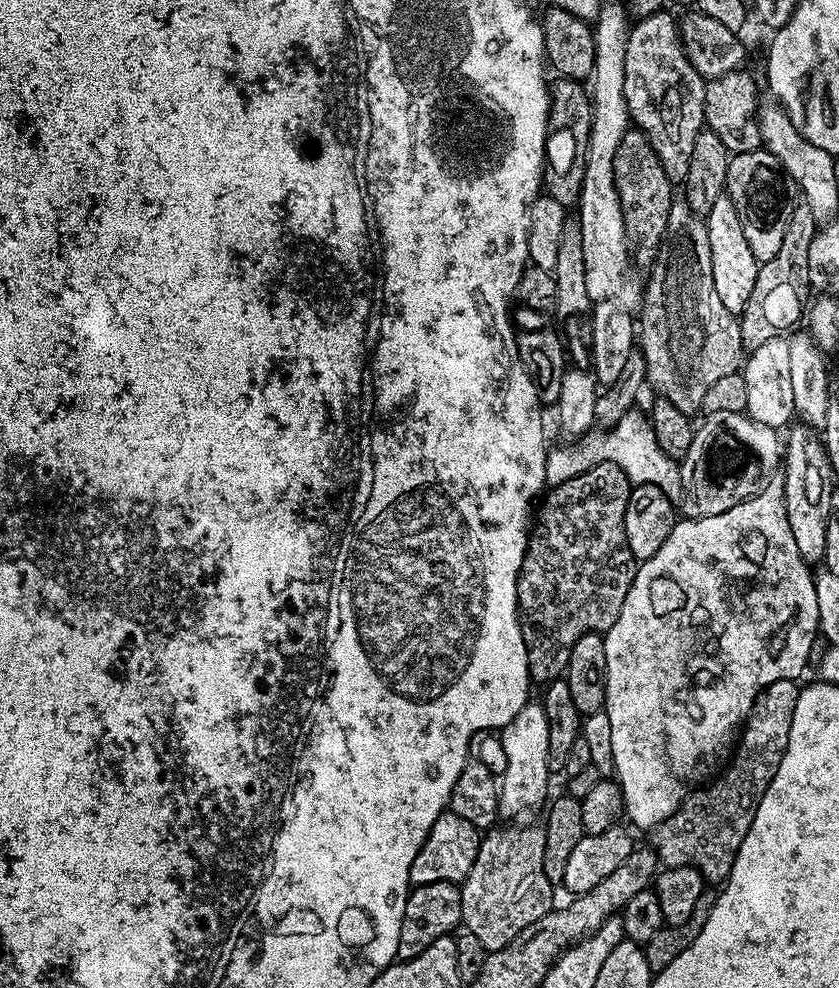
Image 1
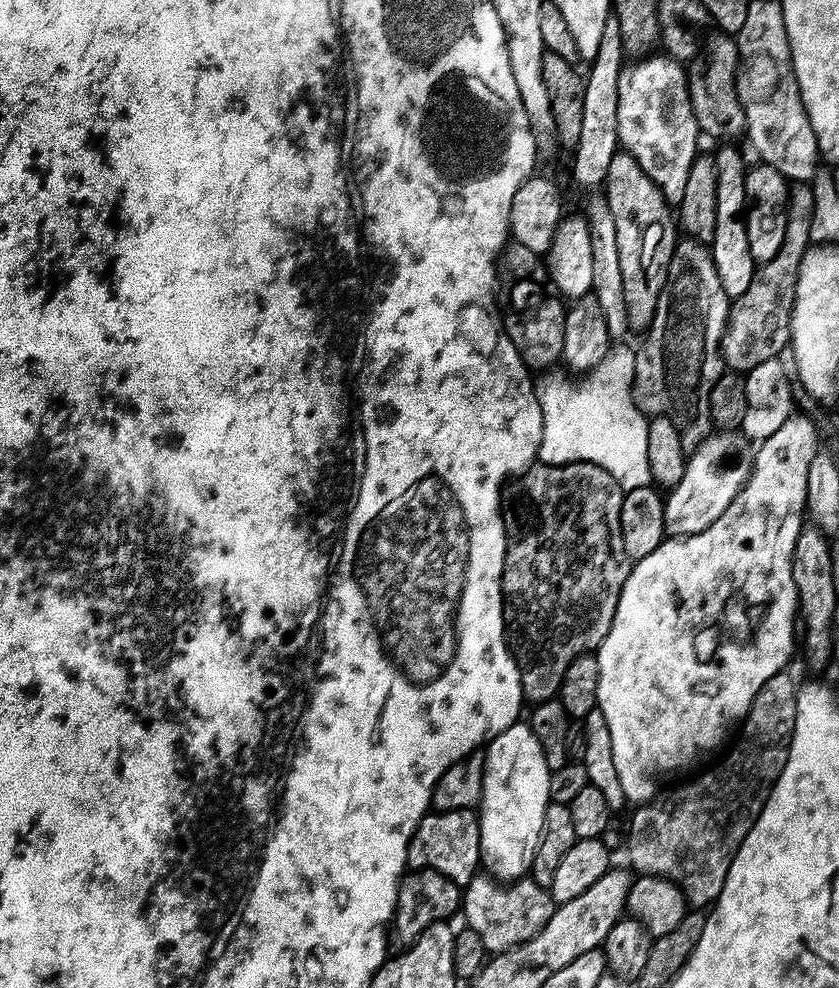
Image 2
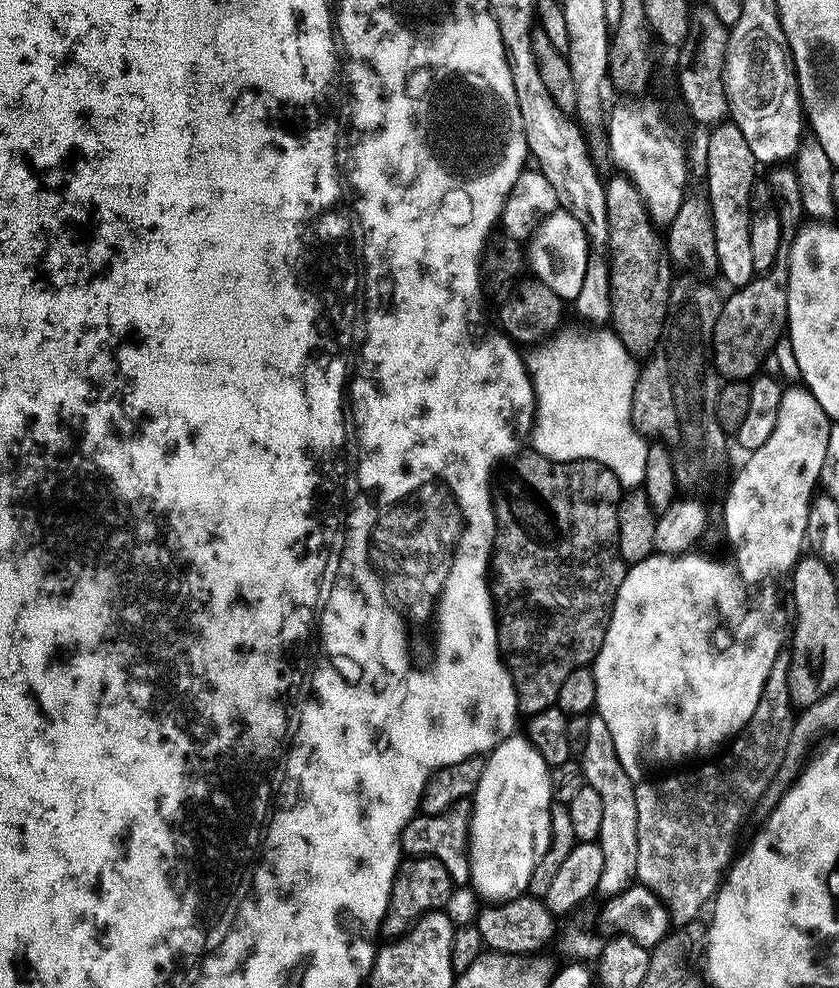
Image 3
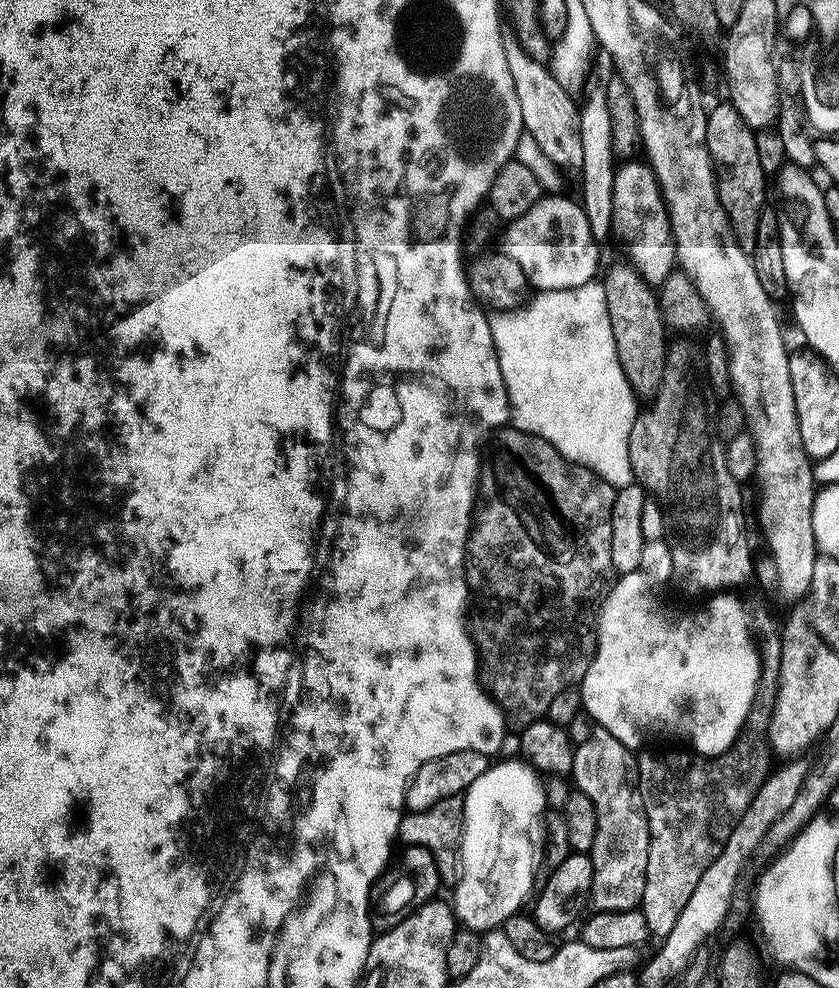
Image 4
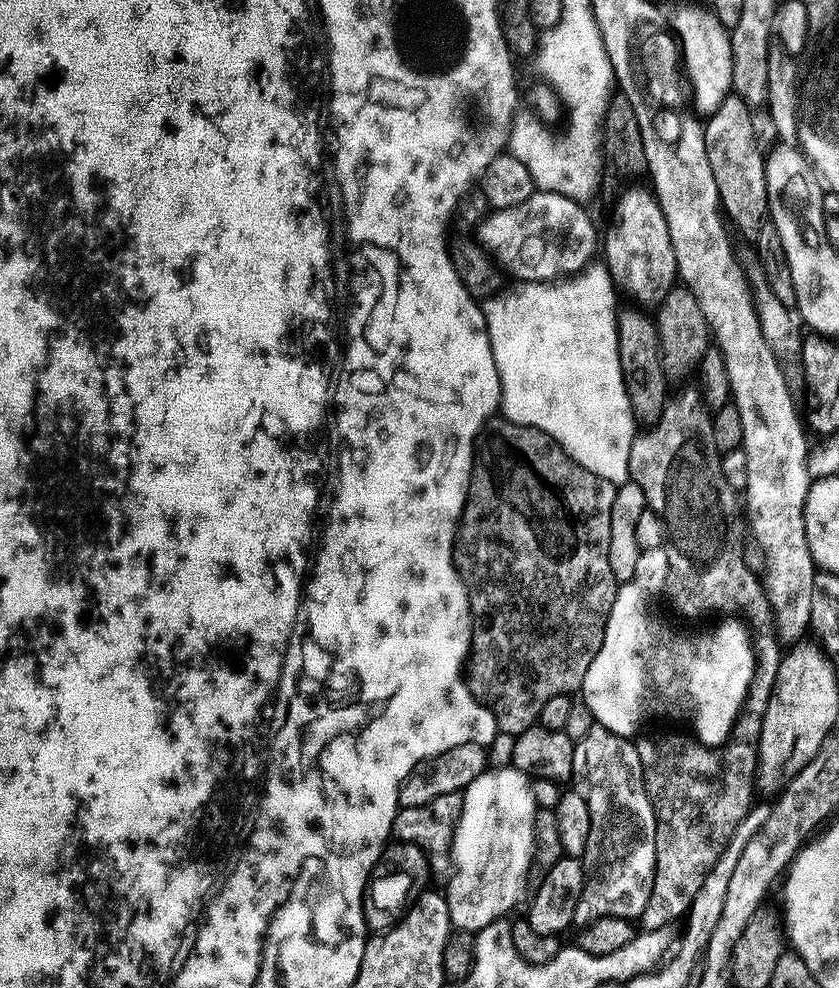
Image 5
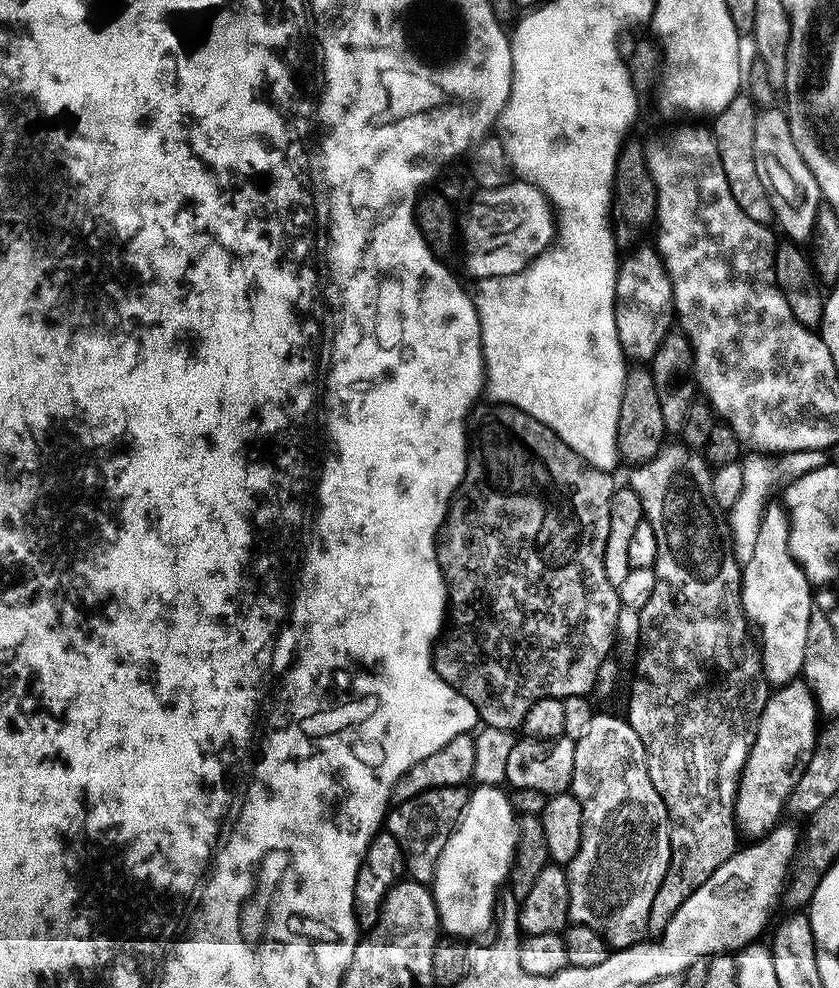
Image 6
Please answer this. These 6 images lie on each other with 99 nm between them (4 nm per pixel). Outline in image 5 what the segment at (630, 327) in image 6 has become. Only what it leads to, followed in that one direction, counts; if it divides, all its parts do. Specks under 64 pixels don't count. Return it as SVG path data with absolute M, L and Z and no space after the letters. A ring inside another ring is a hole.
M628 186L620 196L620 201L616 204L617 224L608 232L608 237L603 237L602 250L604 246L603 259L612 273L612 283L617 289L622 290L632 300L637 300L640 304L659 305L664 300L669 291L678 280L676 271L676 255L674 246L670 242L670 230L666 226L666 218L660 209L660 203L656 200L651 191L644 191L640 186Z

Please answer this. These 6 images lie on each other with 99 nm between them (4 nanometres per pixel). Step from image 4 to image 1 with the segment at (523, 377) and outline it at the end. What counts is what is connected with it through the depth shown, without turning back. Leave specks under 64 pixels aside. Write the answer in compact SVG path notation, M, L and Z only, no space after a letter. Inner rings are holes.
M630 410L624 415L615 426L609 427L601 436L587 434L579 437L572 444L573 448L552 448L546 462L545 481L549 485L561 484L571 476L578 476L587 468L593 468L596 464L613 464L618 466L626 474L628 483L635 486L638 484L649 484L658 486L666 498L674 502L684 499L682 490L682 478L680 477L679 463L673 457L667 456L656 440L656 435L651 423L637 410Z

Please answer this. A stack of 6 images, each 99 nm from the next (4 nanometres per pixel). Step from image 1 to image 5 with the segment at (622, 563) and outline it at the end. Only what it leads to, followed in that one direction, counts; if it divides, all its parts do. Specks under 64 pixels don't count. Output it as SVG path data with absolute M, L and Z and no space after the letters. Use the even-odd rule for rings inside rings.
M494 418L494 426L506 436L506 450L510 452L512 460L496 460L496 462L472 462L472 475L467 477L468 496L463 497L464 509L458 517L456 525L456 539L450 548L451 563L456 565L457 577L464 583L464 594L468 597L467 611L472 614L472 643L466 648L466 683L468 689L472 691L473 699L480 703L481 708L488 710L489 717L494 721L497 729L504 732L508 738L515 738L523 734L526 730L537 727L542 706L550 702L550 698L568 695L564 688L570 689L572 694L579 693L582 682L586 678L586 671L590 670L588 660L588 640L580 640L580 648L576 648L576 656L580 660L572 660L572 632L568 632L568 612L572 612L573 606L578 604L596 604L596 612L588 608L588 616L602 616L600 624L606 626L608 615L614 602L618 581L614 574L608 576L610 568L610 554L607 556L592 556L592 552L584 552L588 544L580 538L580 528L610 528L610 506L614 506L614 494L617 485L611 484L606 478L598 478L598 474L590 474L586 466L574 462L570 454L562 445L550 434L538 430L534 426L519 424L513 420Z

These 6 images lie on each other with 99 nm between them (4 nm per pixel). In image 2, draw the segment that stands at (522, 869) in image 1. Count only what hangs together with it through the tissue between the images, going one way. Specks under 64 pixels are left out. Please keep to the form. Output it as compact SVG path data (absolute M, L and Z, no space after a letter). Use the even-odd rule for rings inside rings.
M530 878L511 882L487 879L484 881L481 879L475 886L467 889L466 907L463 909L462 916L468 919L465 920L467 927L472 928L474 934L478 934L478 938L482 938L489 953L504 952L508 948L534 938L534 934L538 934L538 930L542 930L542 926L550 922L558 905L553 900L549 889L538 886L538 882Z

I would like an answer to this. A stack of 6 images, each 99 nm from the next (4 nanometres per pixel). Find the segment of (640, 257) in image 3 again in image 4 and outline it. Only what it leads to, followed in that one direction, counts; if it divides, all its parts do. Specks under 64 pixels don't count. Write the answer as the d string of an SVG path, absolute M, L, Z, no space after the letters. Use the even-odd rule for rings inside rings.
M631 263L612 264L602 277L606 294L606 310L610 314L610 330L614 330L614 346L622 374L637 397L649 397L658 388L661 379L663 350L666 348L666 321L660 310L660 301L653 285Z

